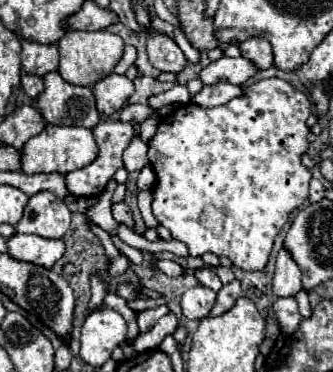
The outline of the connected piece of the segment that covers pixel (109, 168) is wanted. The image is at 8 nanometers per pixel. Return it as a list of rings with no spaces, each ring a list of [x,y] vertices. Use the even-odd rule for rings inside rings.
[[[102,119],[94,129],[92,129],[94,137],[96,137],[96,143],[100,147],[100,153],[98,157],[84,169],[76,169],[72,173],[66,175],[66,185],[70,189],[72,195],[78,195],[78,197],[96,197],[104,191],[106,183],[114,177],[116,169],[120,169],[124,163],[122,163],[122,151],[128,147],[128,143],[140,135],[140,125],[138,123],[122,123],[122,121],[110,121],[110,119]]]

